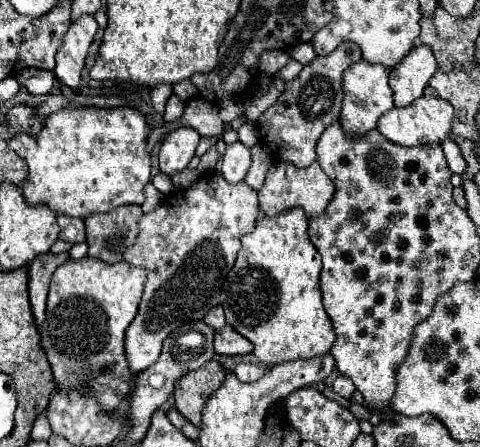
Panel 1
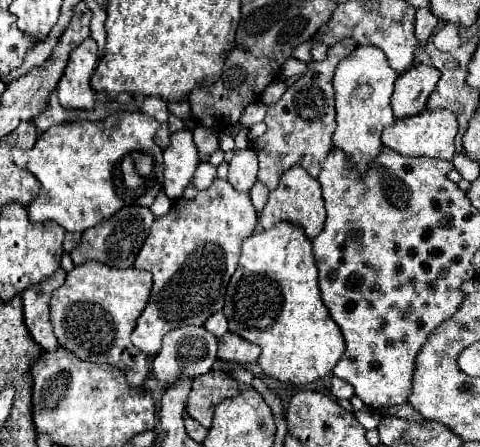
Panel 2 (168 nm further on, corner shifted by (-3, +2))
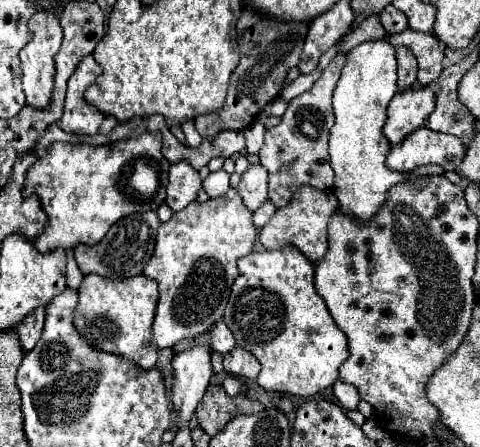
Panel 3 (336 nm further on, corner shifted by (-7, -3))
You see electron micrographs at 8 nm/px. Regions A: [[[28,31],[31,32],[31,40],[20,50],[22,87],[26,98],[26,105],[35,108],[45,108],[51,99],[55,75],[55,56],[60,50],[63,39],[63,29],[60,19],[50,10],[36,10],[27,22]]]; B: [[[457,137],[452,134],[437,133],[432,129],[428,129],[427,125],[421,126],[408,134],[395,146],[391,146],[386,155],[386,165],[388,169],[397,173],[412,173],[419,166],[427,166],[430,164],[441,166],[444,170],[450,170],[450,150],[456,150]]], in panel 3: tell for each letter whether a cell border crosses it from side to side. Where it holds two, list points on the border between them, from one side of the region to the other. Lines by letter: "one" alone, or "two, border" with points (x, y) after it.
A: one
B: one

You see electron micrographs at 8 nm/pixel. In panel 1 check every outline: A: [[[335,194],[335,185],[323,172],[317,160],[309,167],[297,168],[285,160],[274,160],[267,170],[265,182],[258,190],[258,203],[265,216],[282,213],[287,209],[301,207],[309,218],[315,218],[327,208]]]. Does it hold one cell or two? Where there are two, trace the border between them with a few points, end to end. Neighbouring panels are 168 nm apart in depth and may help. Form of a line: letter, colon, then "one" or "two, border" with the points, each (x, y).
A: one

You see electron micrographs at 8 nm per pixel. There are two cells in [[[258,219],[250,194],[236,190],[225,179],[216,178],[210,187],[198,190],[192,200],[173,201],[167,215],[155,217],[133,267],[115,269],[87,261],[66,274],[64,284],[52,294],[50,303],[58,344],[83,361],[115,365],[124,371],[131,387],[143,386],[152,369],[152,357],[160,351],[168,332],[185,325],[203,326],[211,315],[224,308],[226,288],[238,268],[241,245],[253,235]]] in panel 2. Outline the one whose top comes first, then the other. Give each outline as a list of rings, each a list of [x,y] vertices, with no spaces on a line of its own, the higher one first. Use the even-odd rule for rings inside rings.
[[[219,178],[207,189],[198,190],[192,200],[181,198],[173,201],[167,215],[155,217],[133,265],[140,270],[149,270],[153,275],[153,287],[149,301],[131,333],[132,344],[148,356],[156,356],[168,332],[185,325],[203,326],[211,315],[220,312],[224,308],[228,282],[238,268],[241,245],[253,235],[258,219],[259,214],[250,194],[236,190],[227,180]]]
[[[87,261],[83,265],[75,266],[70,273],[66,274],[64,284],[55,294],[52,294],[50,303],[51,321],[58,344],[69,349],[74,356],[83,361],[115,365],[124,371],[131,387],[143,386],[144,380],[152,369],[152,357],[132,344],[131,333],[149,301],[152,287],[153,275],[149,270],[135,267],[115,269],[97,261]]]

